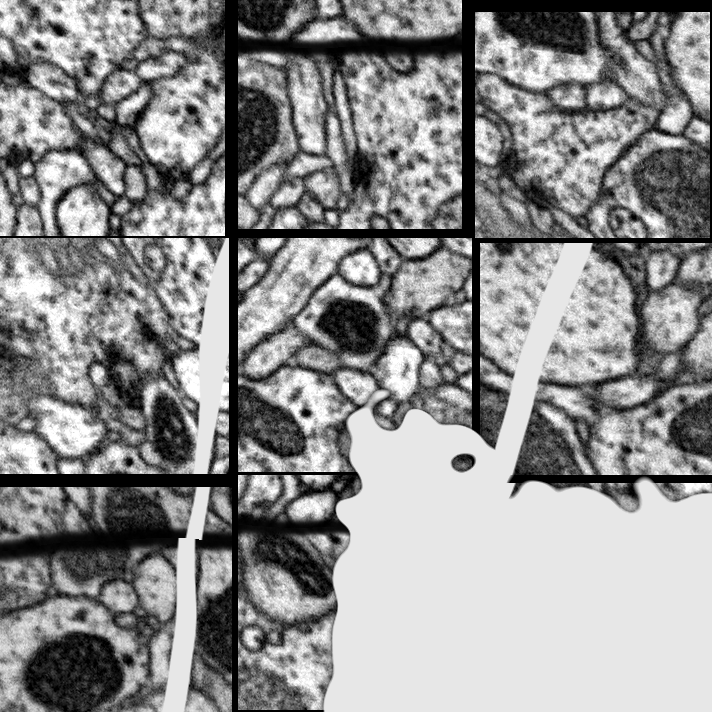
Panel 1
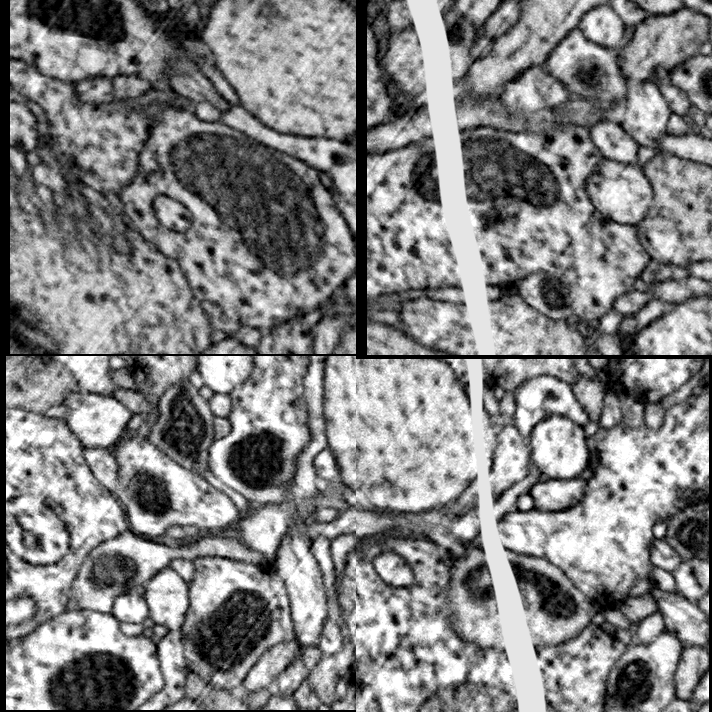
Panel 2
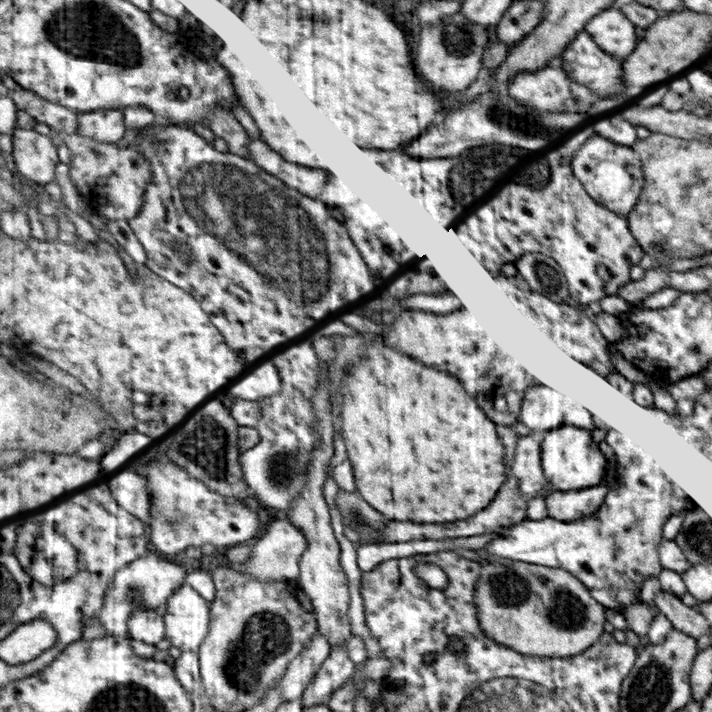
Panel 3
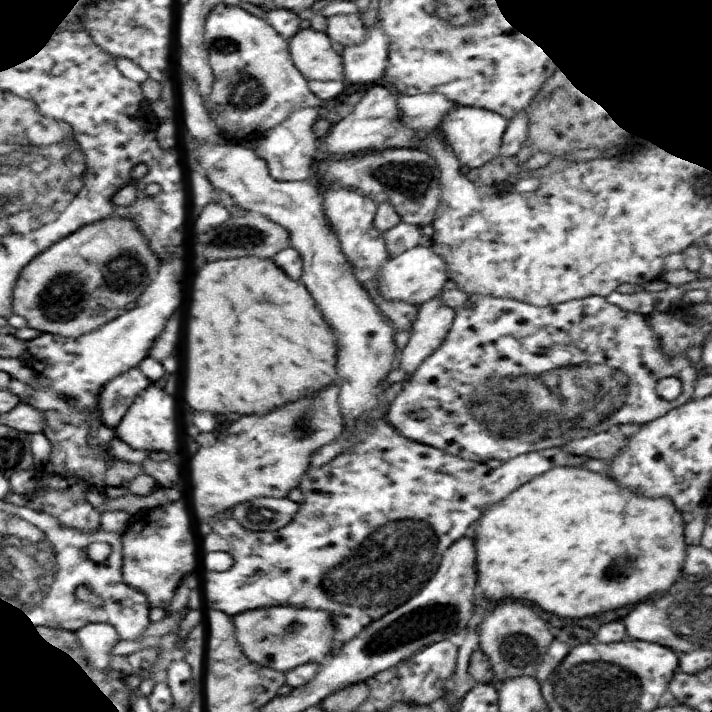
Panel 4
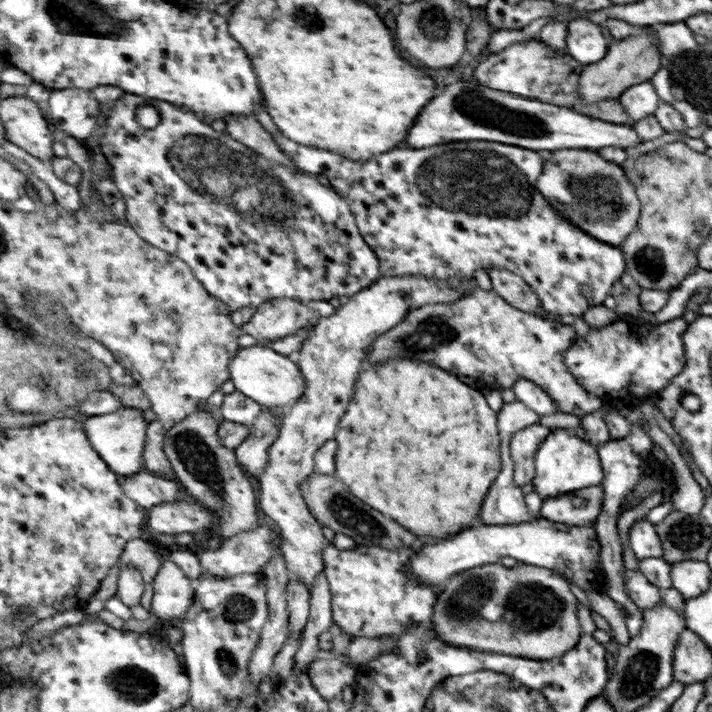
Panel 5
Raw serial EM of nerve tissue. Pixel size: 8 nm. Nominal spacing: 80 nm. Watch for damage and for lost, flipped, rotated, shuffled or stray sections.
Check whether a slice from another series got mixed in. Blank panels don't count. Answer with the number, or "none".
none

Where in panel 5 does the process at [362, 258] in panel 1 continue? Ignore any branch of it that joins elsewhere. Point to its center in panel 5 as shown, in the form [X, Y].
[587, 45]

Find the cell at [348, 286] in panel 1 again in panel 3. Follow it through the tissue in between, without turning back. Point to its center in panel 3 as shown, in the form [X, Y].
[586, 61]

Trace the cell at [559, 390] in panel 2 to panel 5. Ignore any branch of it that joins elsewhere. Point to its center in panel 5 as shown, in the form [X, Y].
[531, 393]

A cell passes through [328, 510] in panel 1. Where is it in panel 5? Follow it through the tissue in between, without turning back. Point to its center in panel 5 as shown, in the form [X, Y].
[581, 508]

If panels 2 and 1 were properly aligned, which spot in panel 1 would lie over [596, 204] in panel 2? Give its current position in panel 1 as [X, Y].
[338, 452]

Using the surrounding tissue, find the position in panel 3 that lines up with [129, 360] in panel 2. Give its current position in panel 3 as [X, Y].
[155, 395]

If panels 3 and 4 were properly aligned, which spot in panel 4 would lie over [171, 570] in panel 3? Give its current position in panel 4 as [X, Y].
[357, 79]

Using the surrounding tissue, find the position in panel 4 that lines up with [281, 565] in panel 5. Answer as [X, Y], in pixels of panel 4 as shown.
[251, 153]

